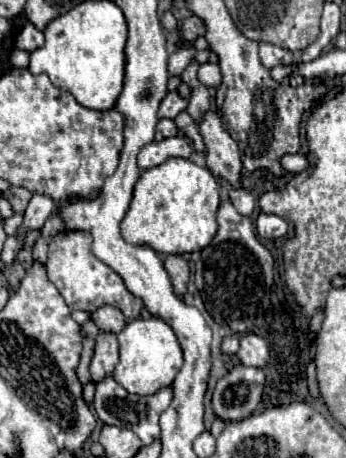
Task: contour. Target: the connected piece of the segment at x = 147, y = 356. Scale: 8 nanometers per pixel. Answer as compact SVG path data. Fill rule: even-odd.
M157 316L149 320L143 320L143 318L131 320L119 332L119 352L121 352L121 358L113 370L113 378L129 394L137 394L137 396L151 396L157 390L171 386L171 382L175 380L177 372L183 366L183 352L173 330Z

